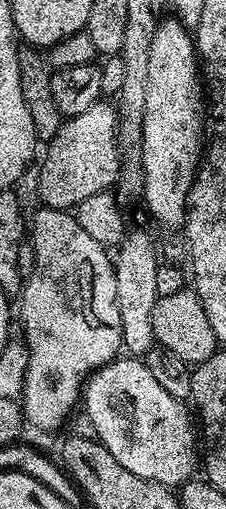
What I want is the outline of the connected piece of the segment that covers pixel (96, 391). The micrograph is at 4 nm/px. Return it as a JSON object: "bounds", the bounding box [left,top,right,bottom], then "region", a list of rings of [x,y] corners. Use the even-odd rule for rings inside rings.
{"bounds":[82,355,198,487],"region":[[[132,355],[117,356],[115,361],[103,365],[84,382],[82,409],[88,413],[93,424],[95,440],[104,445],[106,451],[110,451],[110,455],[114,455],[114,459],[126,467],[126,471],[134,471],[134,475],[142,475],[142,479],[169,487],[183,485],[198,469],[198,429],[193,414],[190,409],[188,414],[187,408],[189,406],[185,402],[174,399],[166,387],[161,387],[158,379],[150,375],[143,360]]]}

